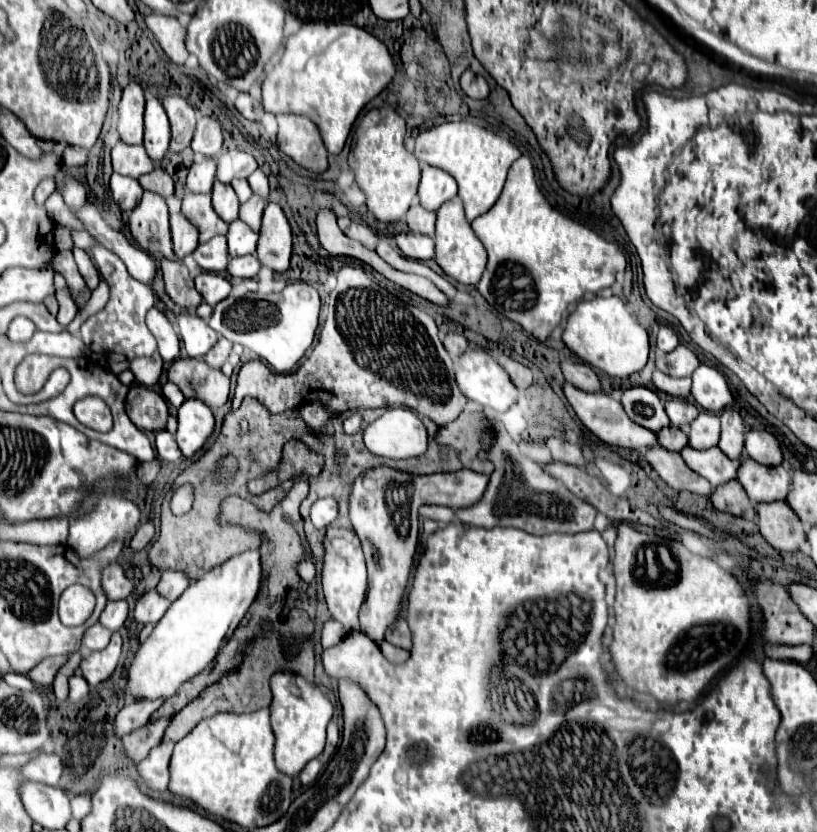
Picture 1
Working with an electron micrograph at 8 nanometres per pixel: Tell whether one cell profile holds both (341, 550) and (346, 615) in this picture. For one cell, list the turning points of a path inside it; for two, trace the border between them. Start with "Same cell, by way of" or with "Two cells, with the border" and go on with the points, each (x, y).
Same cell, by way of (354, 564)

